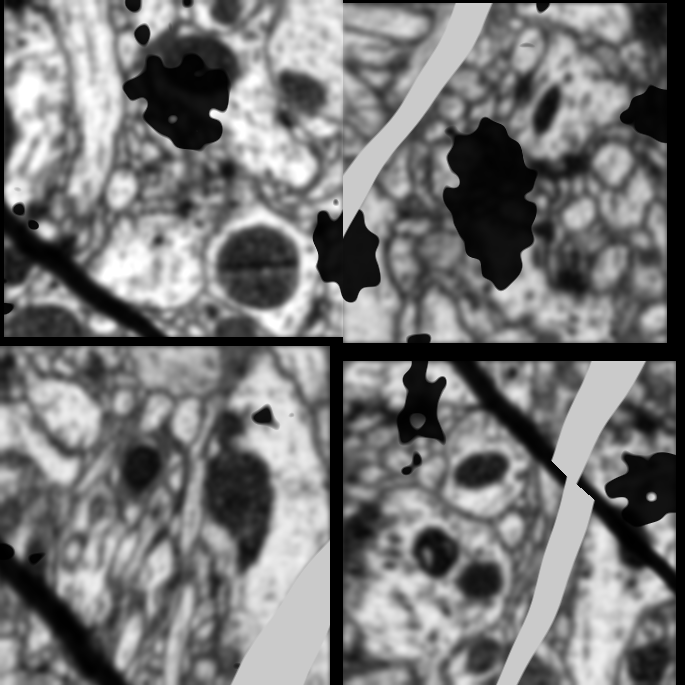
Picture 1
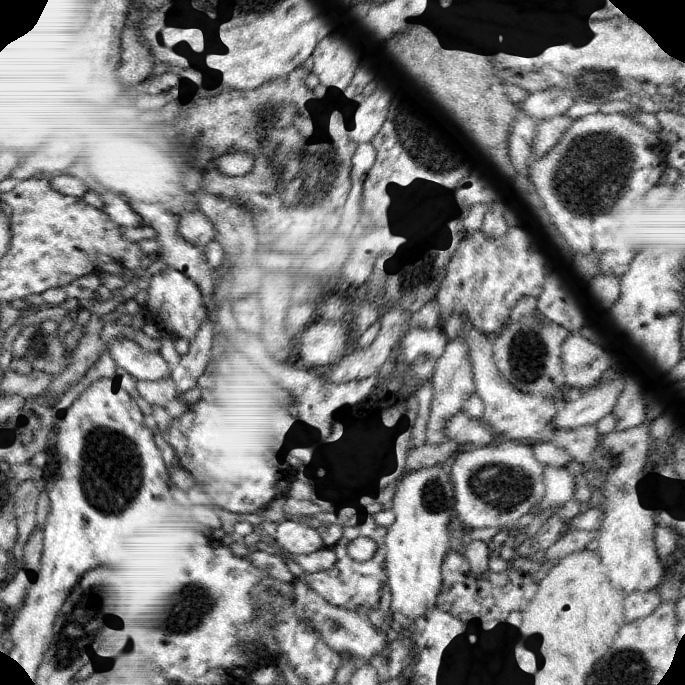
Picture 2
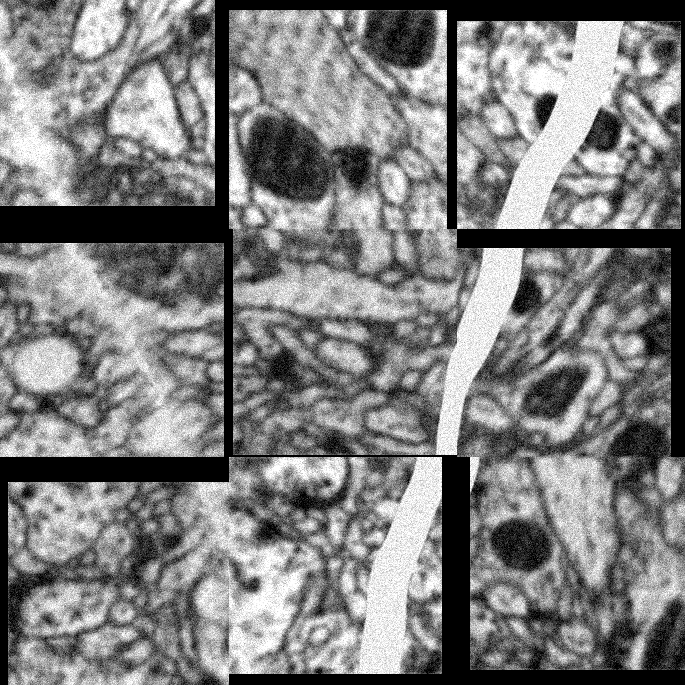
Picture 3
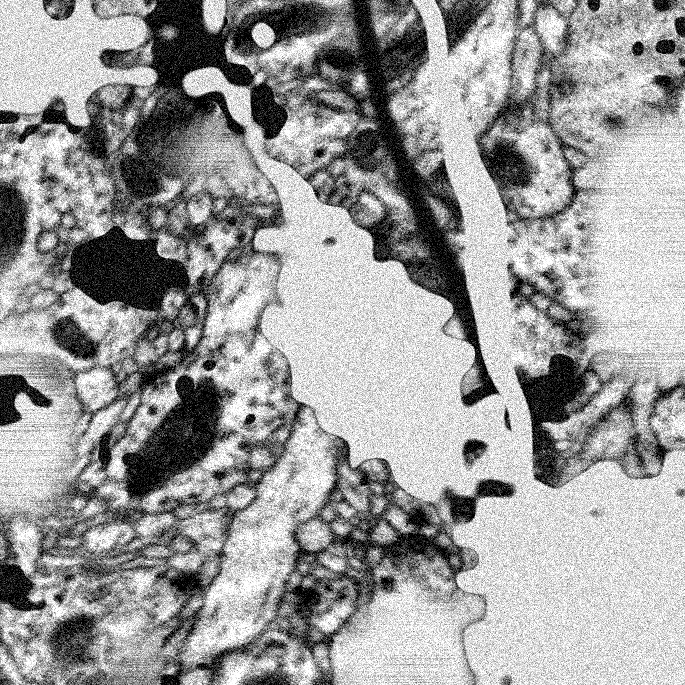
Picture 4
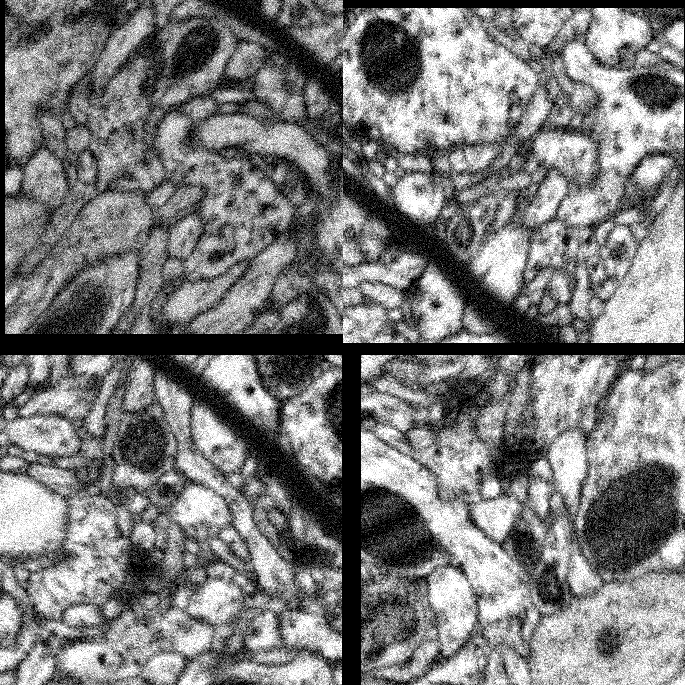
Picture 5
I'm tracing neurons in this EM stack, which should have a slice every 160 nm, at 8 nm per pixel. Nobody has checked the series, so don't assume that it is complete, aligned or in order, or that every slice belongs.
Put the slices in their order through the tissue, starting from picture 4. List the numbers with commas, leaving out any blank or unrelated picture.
4, 1, 5, 2, 3

